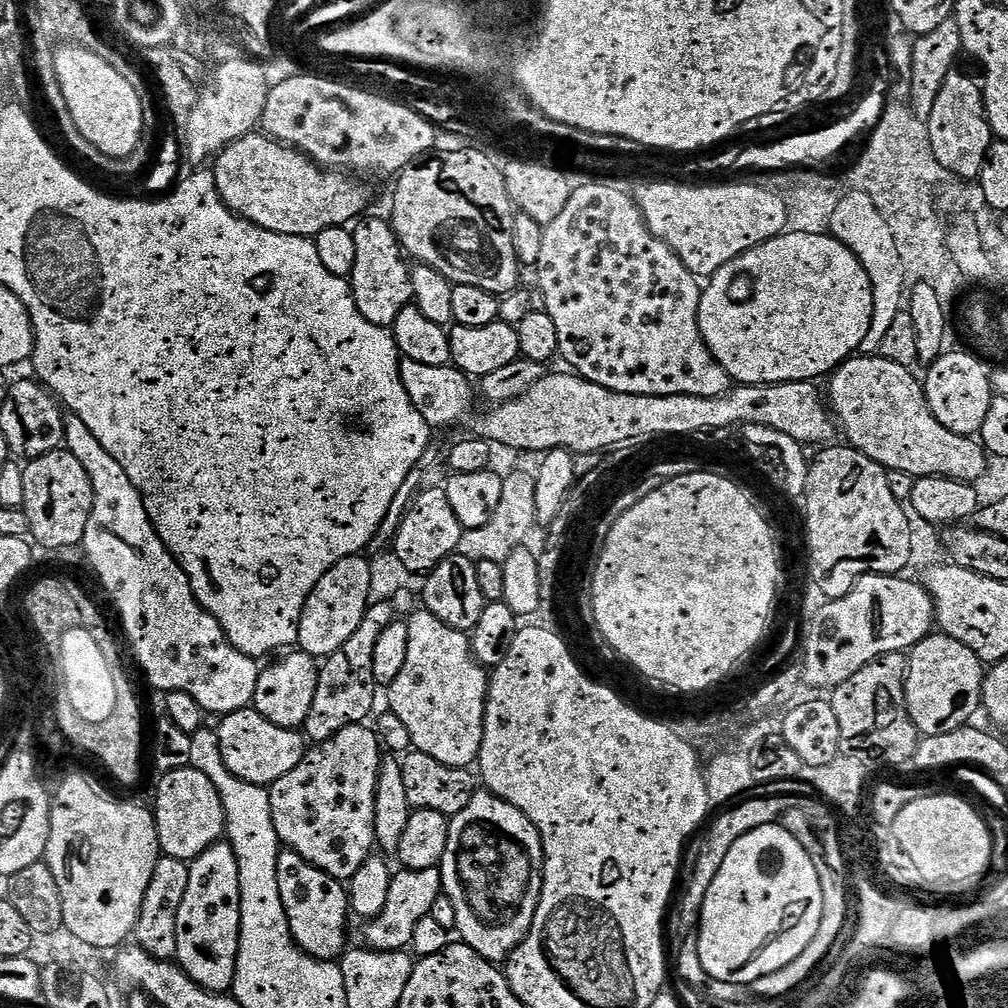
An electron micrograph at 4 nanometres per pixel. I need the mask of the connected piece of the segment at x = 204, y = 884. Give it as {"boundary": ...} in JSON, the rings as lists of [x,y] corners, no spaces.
{"boundary":[[[217,842],[188,864],[186,898],[178,910],[178,950],[174,957],[190,979],[208,992],[227,993],[238,962],[240,874],[232,845]]]}

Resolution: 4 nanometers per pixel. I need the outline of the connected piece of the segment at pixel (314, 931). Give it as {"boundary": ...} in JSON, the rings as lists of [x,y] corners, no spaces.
{"boundary":[[[281,851],[278,858],[278,894],[282,894],[282,906],[290,922],[292,937],[297,946],[319,960],[339,961],[348,944],[348,890],[341,881],[318,870],[294,851]]]}

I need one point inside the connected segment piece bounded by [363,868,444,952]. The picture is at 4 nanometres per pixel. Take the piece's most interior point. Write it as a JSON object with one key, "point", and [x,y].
{"point":[412,895]}

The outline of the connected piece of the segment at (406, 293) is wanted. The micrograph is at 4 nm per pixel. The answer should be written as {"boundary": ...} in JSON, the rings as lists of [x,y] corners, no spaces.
{"boundary":[[[365,215],[352,228],[356,261],[350,283],[354,302],[362,318],[366,318],[366,322],[374,322],[374,326],[391,329],[398,314],[402,314],[402,310],[413,303],[412,268],[391,223],[385,217],[383,220],[380,216],[372,215]]]}

